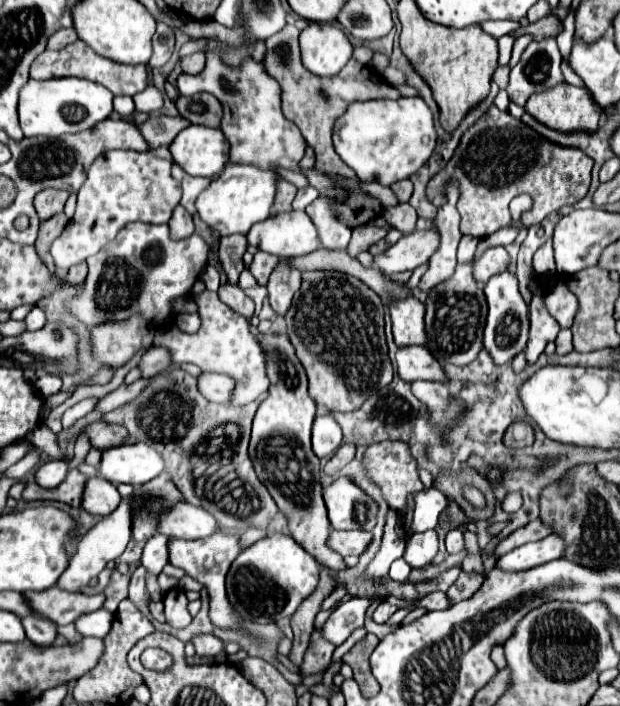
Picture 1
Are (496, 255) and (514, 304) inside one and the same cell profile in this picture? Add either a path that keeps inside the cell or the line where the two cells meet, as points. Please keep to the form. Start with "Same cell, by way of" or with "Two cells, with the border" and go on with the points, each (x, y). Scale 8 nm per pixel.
Two cells, with the border (481, 285), (483, 283), (486, 283), (491, 278), (491, 275), (500, 273), (501, 271), (508, 269)

